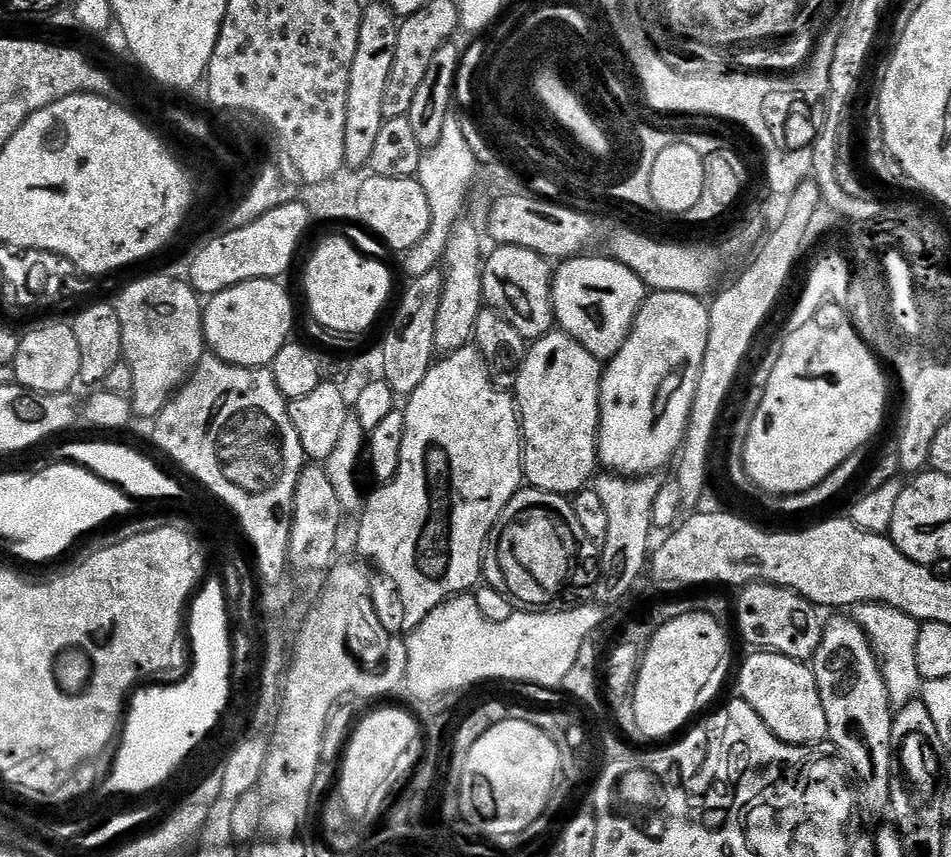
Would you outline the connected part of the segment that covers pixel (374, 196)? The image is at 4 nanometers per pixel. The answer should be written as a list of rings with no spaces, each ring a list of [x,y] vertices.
[[[369,175],[368,180],[359,181],[356,200],[357,217],[376,236],[381,236],[394,251],[407,253],[430,230],[430,202],[416,179],[382,178]]]

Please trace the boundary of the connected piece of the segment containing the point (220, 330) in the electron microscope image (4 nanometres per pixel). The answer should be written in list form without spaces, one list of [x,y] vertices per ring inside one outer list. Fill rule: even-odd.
[[[251,280],[250,282],[242,282],[233,288],[222,290],[218,294],[207,297],[206,303],[203,305],[204,310],[204,342],[205,345],[215,354],[220,360],[230,362],[234,366],[246,366],[247,368],[262,368],[271,365],[273,358],[278,354],[278,350],[282,350],[282,346],[289,343],[292,332],[292,300],[288,297],[286,289],[276,280]]]

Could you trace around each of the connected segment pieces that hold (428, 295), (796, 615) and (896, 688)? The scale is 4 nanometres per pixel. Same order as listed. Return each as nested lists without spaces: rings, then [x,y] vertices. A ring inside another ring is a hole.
[[[433,270],[415,277],[412,285],[404,292],[400,305],[396,308],[396,317],[384,336],[382,354],[386,358],[382,377],[396,392],[397,397],[407,398],[422,386],[422,378],[432,369],[437,359],[436,343],[434,342],[434,322],[438,322],[438,306],[442,302],[445,273]]]
[[[746,584],[739,589],[737,596],[740,597],[734,600],[734,624],[740,627],[749,649],[777,652],[786,658],[811,661],[824,633],[817,605],[811,604],[797,592],[791,592],[789,588],[779,588],[777,584]]]
[[[857,604],[854,609],[856,625],[868,635],[868,642],[876,661],[880,663],[880,672],[886,682],[888,702],[901,706],[915,701],[920,695],[921,679],[918,674],[918,634],[920,624],[902,610],[894,610],[885,604]]]

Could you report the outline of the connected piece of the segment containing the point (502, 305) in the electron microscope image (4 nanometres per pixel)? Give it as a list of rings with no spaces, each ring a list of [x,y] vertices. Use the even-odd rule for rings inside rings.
[[[499,245],[492,248],[493,252],[487,253],[482,267],[482,290],[484,291],[484,303],[487,307],[493,308],[518,334],[522,334],[525,340],[535,342],[545,336],[546,333],[553,331],[554,317],[552,315],[552,278],[554,268],[551,263],[543,256],[540,256],[533,249],[523,248],[514,245]]]

